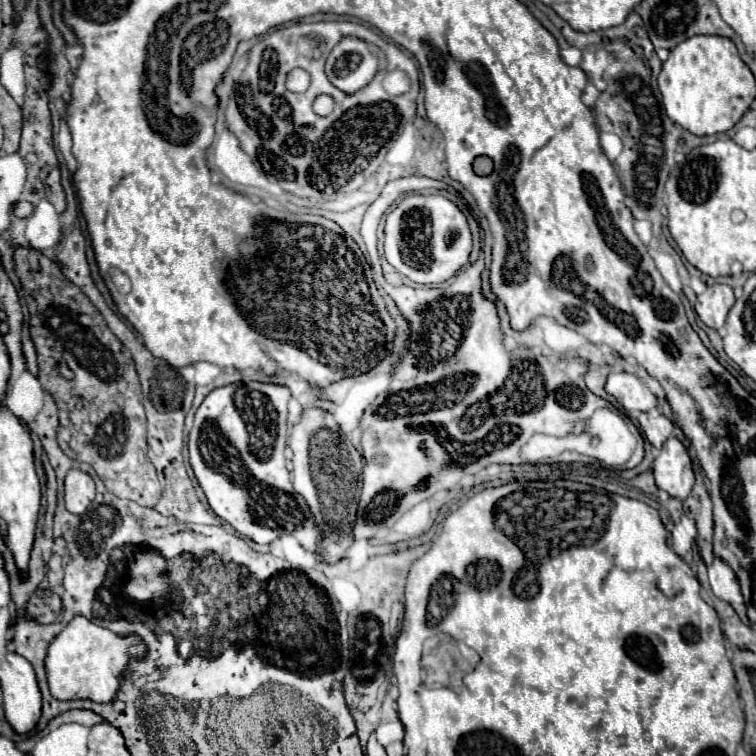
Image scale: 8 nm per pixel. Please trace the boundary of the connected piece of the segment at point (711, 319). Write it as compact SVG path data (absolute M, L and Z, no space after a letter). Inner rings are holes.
M709 285L701 295L697 295L697 303L695 303L695 311L699 315L699 319L713 329L721 329L725 325L727 313L735 303L735 295L733 289L729 285Z

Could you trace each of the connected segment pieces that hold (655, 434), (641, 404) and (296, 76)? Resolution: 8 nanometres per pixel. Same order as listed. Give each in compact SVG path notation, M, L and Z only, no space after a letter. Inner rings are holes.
M641 413L639 425L655 449L659 449L673 433L673 423L663 413Z
M611 373L605 389L623 405L625 411L649 411L657 407L657 397L631 373Z
M293 69L287 75L287 89L293 93L303 93L309 87L309 73L303 69Z

